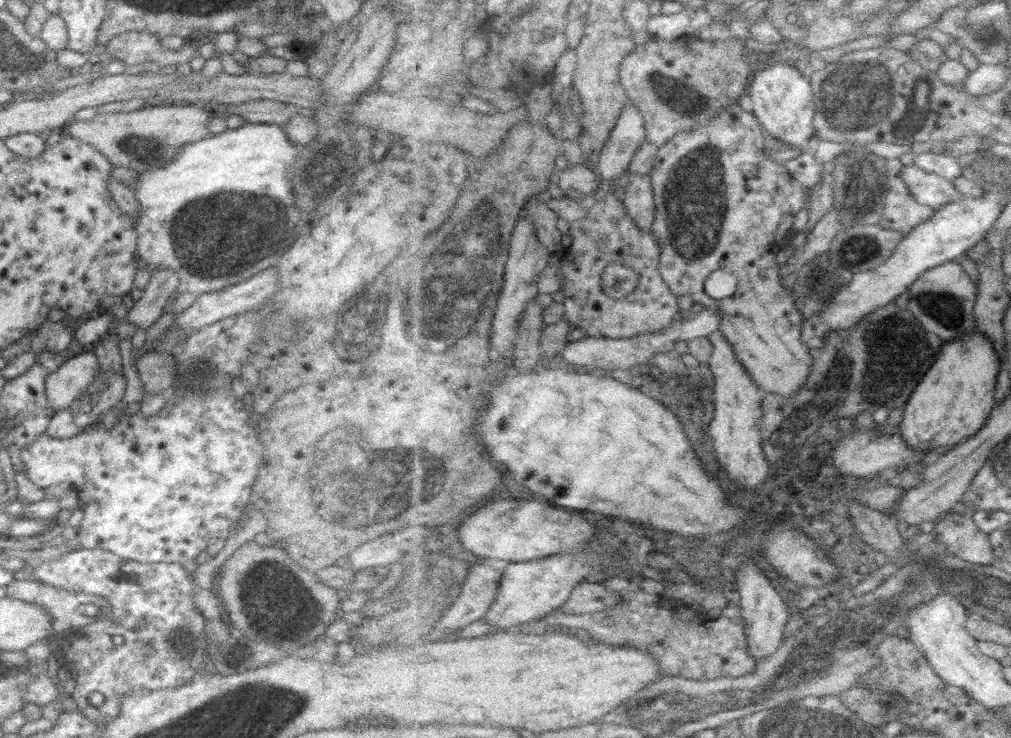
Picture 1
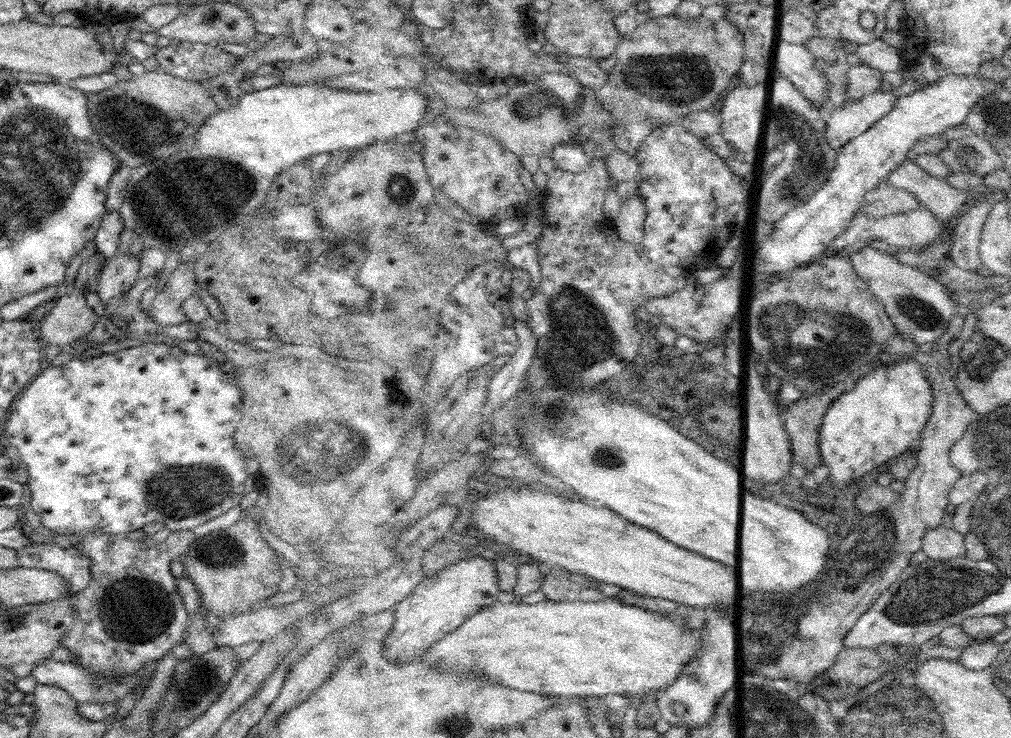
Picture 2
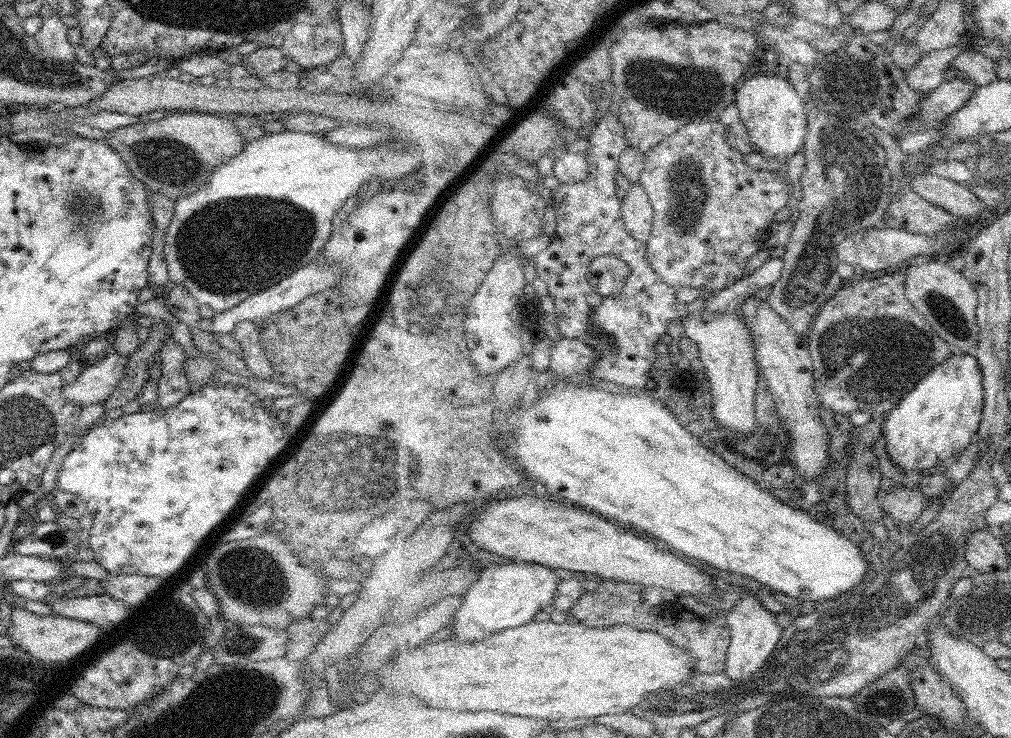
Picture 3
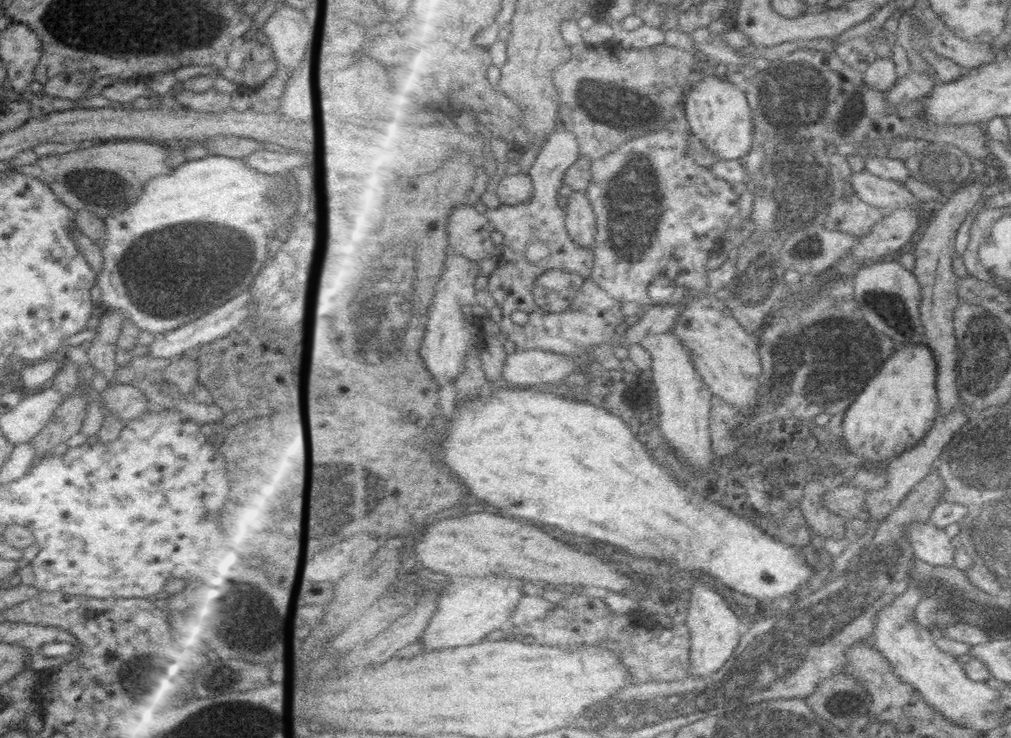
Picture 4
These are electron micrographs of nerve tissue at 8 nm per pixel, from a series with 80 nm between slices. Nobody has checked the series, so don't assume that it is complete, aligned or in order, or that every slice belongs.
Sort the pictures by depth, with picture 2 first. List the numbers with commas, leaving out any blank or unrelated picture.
2, 3, 4, 1

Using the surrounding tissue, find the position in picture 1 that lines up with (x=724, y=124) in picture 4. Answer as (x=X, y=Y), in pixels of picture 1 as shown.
(x=789, y=121)

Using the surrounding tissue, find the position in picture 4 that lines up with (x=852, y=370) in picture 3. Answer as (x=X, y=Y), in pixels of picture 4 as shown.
(x=802, y=374)

